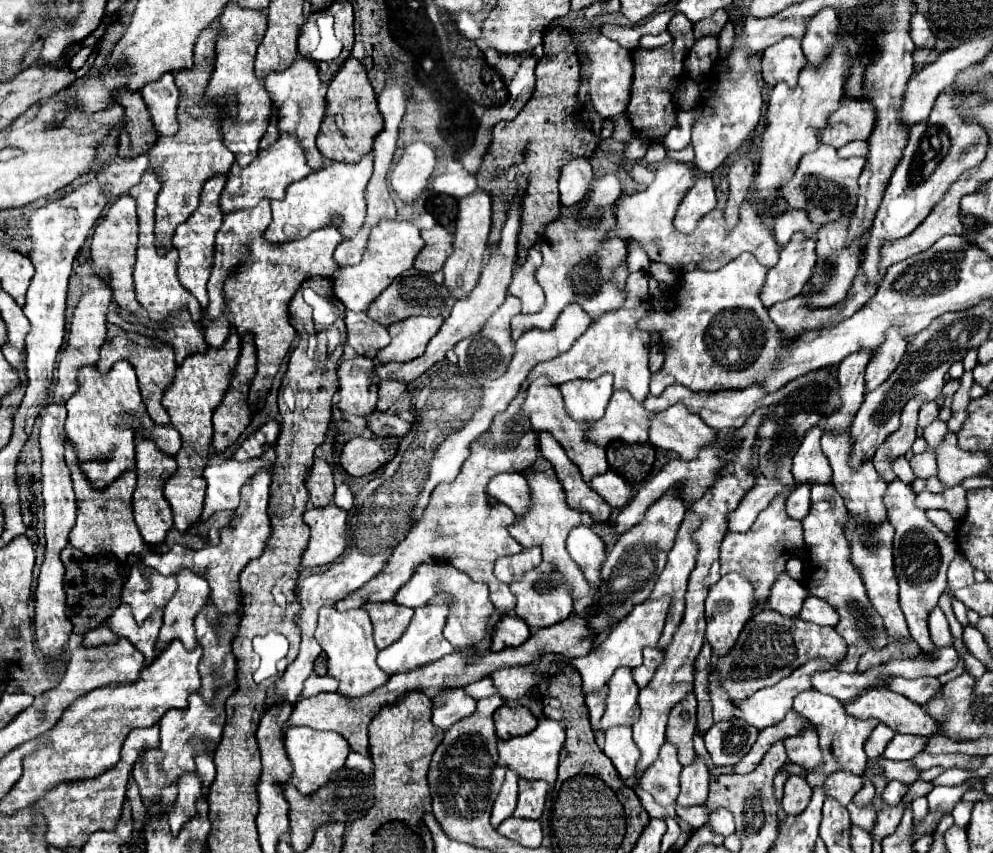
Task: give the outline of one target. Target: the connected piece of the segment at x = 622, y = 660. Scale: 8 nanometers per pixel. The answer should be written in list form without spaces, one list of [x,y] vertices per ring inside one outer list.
[[[660,598],[654,602],[642,602],[640,606],[634,606],[628,618],[624,622],[618,622],[618,626],[612,630],[612,634],[596,646],[588,656],[576,658],[576,660],[564,660],[566,664],[572,664],[580,676],[582,676],[582,690],[584,694],[592,694],[592,690],[600,690],[608,682],[608,678],[614,674],[618,668],[638,668],[642,664],[642,648],[646,646],[656,646],[660,640],[660,634],[664,630],[666,622],[666,612],[670,606],[670,598]]]

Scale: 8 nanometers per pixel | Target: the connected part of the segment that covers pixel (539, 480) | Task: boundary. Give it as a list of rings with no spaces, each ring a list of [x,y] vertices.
[[[534,472],[526,476],[530,488],[532,488],[532,500],[534,504],[530,506],[530,510],[524,514],[524,518],[520,518],[514,526],[510,526],[510,534],[512,538],[516,538],[524,548],[532,548],[532,546],[540,546],[542,548],[542,556],[548,564],[552,564],[554,570],[558,570],[560,574],[564,574],[564,578],[568,578],[568,586],[572,590],[572,600],[578,602],[582,598],[590,598],[596,596],[596,590],[588,586],[584,574],[578,570],[576,562],[572,562],[568,550],[566,550],[566,538],[568,538],[568,530],[572,530],[572,526],[580,526],[580,512],[572,510],[570,506],[566,506],[566,498],[564,498],[564,490],[560,486],[560,482],[556,478],[548,478],[544,472]]]

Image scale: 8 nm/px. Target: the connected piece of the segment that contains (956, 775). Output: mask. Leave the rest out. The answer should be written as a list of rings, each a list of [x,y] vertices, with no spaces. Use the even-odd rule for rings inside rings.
[[[950,768],[931,782],[934,786],[957,786],[967,779],[971,779],[974,775],[975,773],[972,772]]]

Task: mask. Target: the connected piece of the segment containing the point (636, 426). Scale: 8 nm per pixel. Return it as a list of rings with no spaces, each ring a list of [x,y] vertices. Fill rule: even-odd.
[[[616,390],[608,402],[606,414],[596,420],[588,438],[600,446],[606,446],[612,440],[624,442],[648,442],[648,418],[652,412],[644,410],[640,402],[636,402],[628,392]]]

